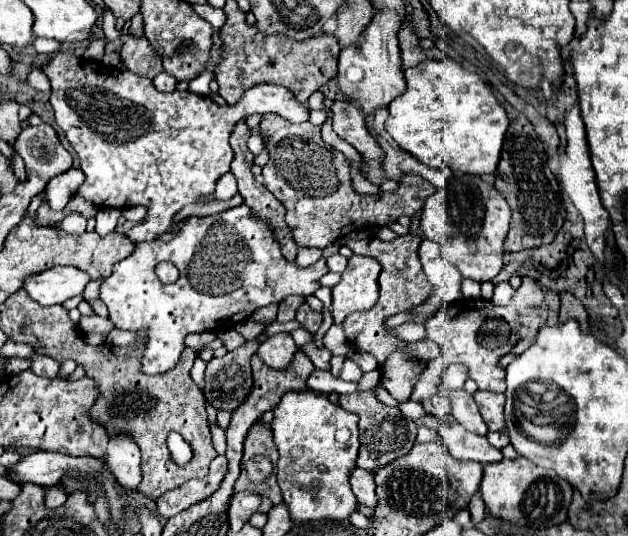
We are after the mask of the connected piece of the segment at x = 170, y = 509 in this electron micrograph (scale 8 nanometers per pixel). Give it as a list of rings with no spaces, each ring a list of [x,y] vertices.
[[[218,455],[210,463],[210,471],[204,479],[192,479],[192,481],[184,483],[182,487],[162,495],[157,501],[158,513],[164,519],[170,519],[194,503],[210,497],[220,487],[226,471],[228,471],[228,461],[224,455]]]

